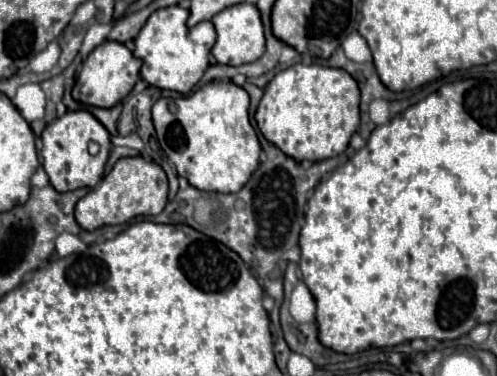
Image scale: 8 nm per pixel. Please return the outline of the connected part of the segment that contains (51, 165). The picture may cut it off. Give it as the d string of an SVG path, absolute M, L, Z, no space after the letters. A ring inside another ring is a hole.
M67 111L63 117L49 123L43 131L43 169L57 193L69 193L79 187L95 187L103 177L103 167L107 163L111 149L107 129L89 111ZM89 141L97 141L101 151L97 157L89 155Z

